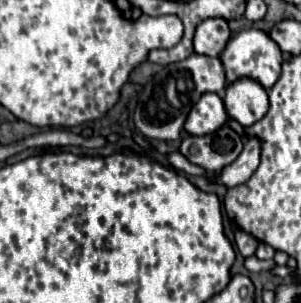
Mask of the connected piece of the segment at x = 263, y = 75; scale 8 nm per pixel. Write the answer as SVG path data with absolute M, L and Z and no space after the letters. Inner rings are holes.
M251 28L251 30L243 30L243 32L235 34L227 42L227 46L225 46L223 54L219 56L219 60L221 60L223 70L225 70L225 86L239 80L241 76L247 76L251 80L257 80L265 90L269 90L281 74L283 54L277 48L277 44L273 44L273 40L269 40L269 36L265 36L265 32Z

